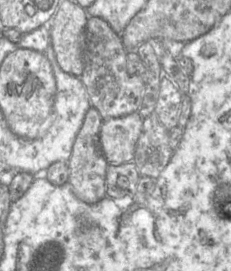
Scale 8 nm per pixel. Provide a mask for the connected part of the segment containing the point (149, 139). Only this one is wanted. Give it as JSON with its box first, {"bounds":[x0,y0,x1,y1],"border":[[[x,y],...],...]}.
{"bounds":[133,112,174,179],"border":[[[153,112],[143,120],[133,162],[140,176],[157,179],[170,162],[174,150],[170,146],[170,130],[163,126]]]}

